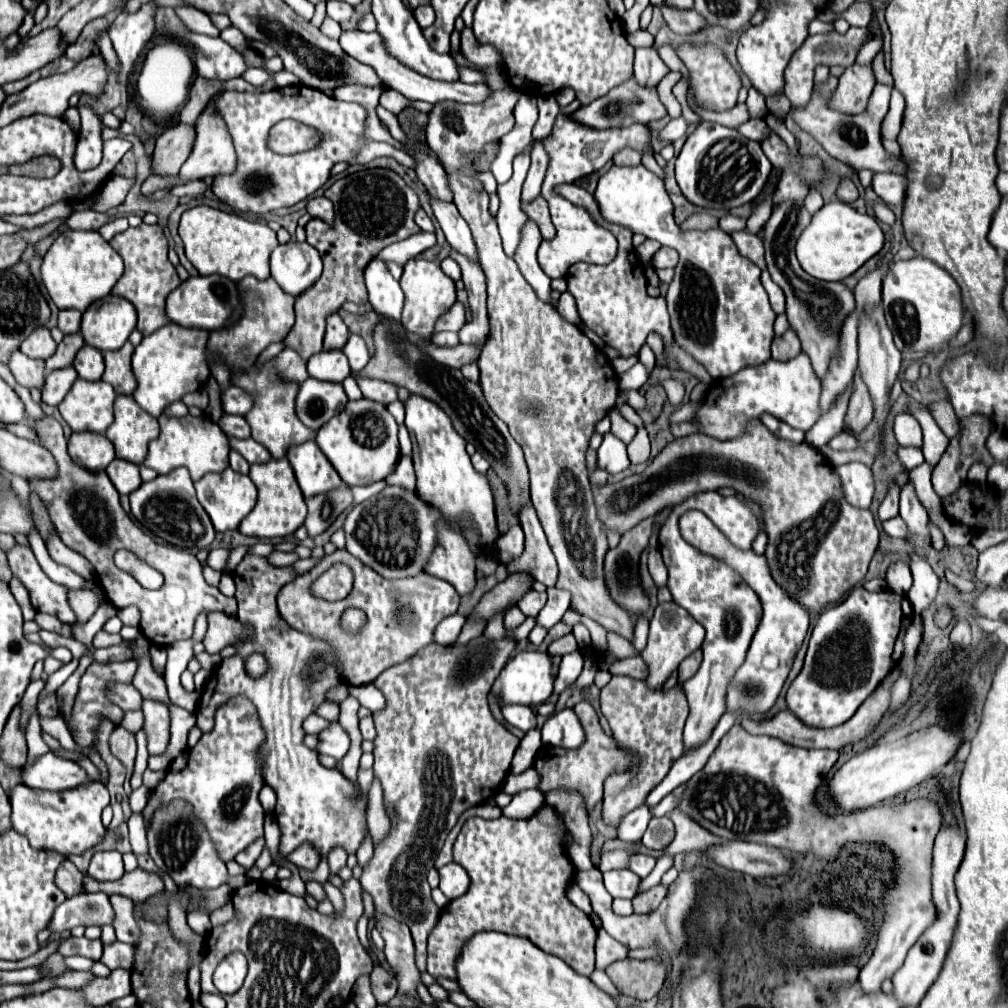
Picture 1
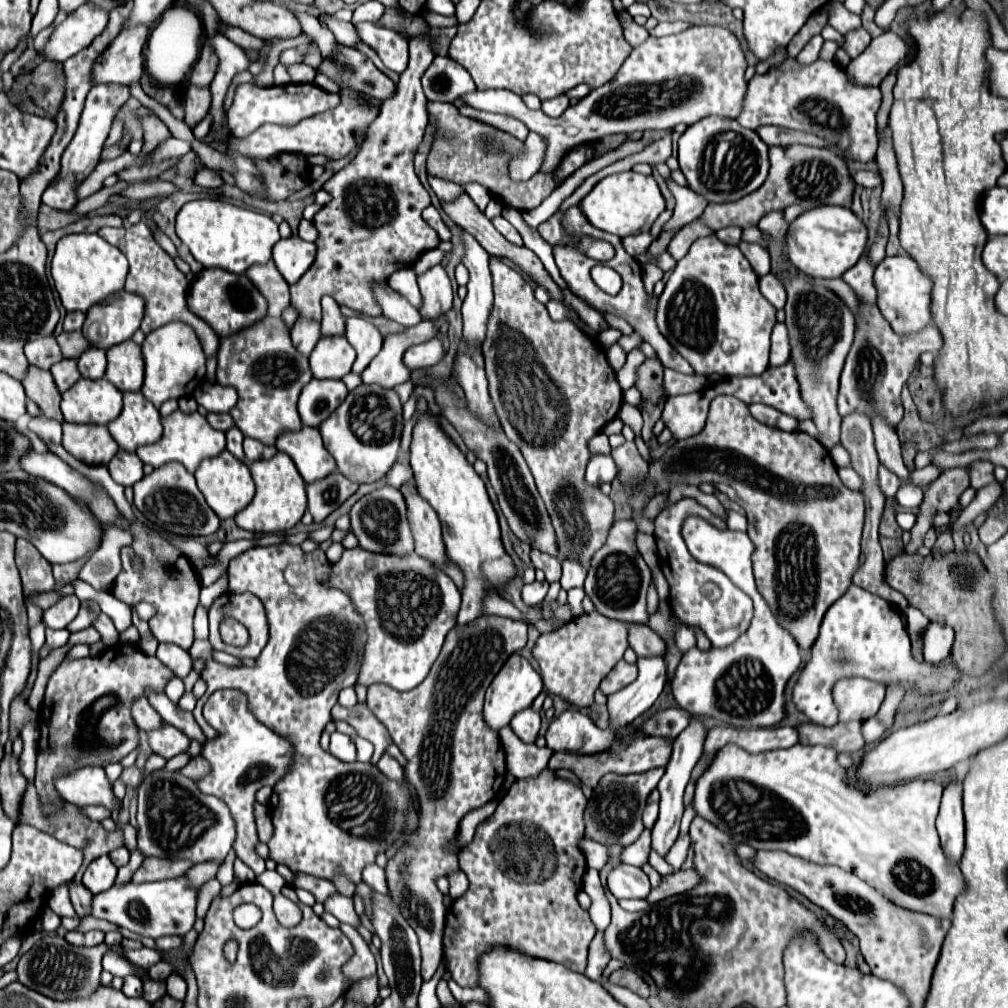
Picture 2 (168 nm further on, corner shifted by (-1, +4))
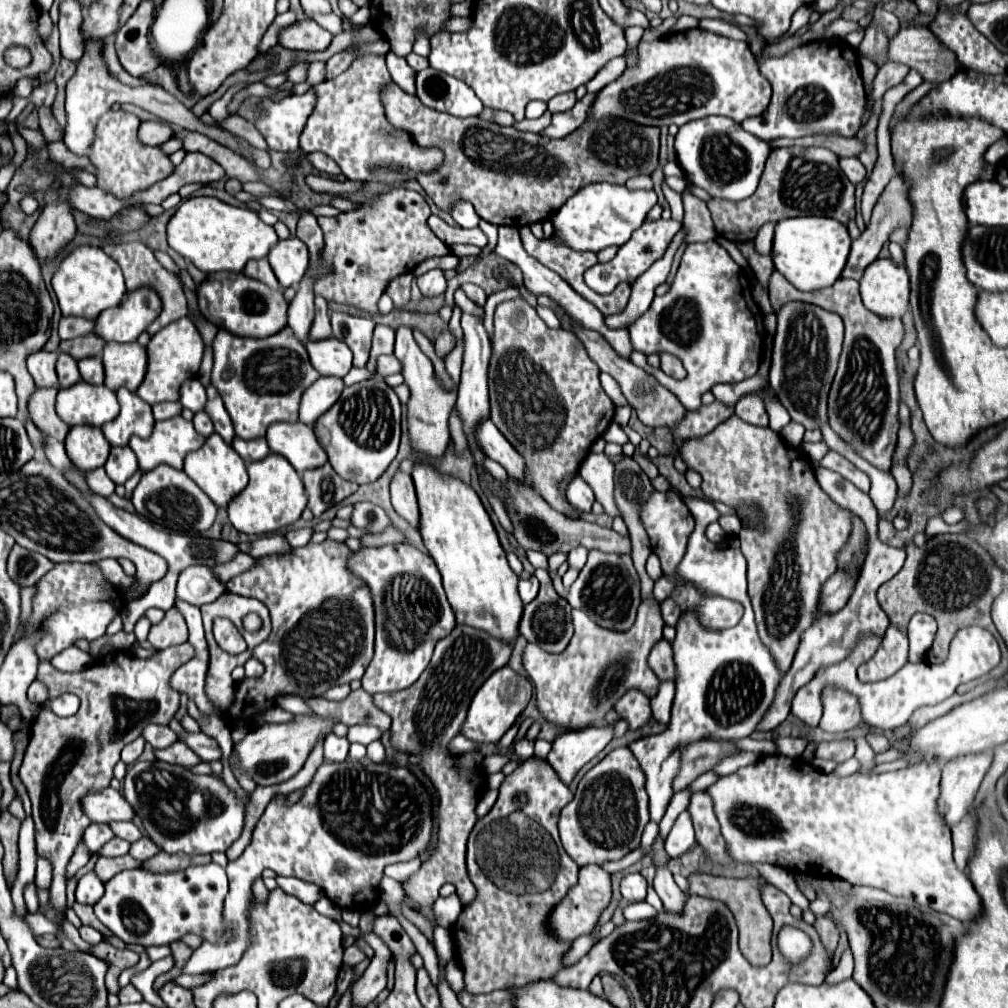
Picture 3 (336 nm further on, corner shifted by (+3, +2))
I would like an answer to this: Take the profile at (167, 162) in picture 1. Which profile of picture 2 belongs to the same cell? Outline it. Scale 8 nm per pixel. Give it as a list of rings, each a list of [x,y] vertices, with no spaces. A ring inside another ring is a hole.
[[[189,86],[187,96],[185,96],[185,118],[183,118],[183,122],[189,128],[195,128],[207,116],[209,104],[211,104],[209,88]]]

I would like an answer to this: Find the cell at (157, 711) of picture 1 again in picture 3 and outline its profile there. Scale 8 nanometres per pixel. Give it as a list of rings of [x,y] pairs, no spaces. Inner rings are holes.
[[[175,742],[165,750],[155,750],[157,760],[169,762],[169,764],[179,764],[185,768],[197,766],[201,762],[201,758],[197,758],[197,754],[193,754],[193,750],[189,750],[189,746],[185,746],[183,742]]]

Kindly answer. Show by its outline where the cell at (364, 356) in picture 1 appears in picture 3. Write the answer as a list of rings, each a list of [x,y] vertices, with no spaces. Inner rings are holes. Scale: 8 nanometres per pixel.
[[[331,312],[333,338],[345,342],[353,352],[353,366],[363,368],[369,360],[371,336],[375,322],[371,318],[359,318],[345,312]]]

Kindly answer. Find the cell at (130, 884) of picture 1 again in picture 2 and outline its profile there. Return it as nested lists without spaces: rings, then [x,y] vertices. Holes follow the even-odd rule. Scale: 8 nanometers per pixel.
[[[145,858],[143,864],[133,874],[133,882],[155,882],[167,878],[179,878],[191,868],[187,860],[161,860],[161,858]]]

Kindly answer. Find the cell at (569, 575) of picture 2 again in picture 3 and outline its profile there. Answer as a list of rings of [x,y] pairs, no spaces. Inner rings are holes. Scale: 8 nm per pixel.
[[[577,546],[577,548],[573,548],[573,552],[569,552],[569,566],[571,568],[583,568],[585,566],[585,560],[587,560],[587,548],[583,548],[583,546]]]

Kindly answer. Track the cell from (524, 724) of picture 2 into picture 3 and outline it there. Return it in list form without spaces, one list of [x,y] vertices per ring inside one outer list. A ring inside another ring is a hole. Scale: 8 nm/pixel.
[[[519,740],[517,744],[515,744],[515,754],[521,758],[521,760],[527,760],[527,758],[531,758],[533,756],[533,742],[529,742],[529,740]]]

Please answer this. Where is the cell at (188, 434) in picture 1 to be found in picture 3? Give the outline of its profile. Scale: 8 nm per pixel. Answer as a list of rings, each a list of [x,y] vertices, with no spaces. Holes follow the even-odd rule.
[[[175,416],[163,422],[155,422],[151,436],[145,440],[133,436],[129,440],[129,448],[135,452],[143,472],[153,470],[159,464],[181,470],[185,454],[199,450],[203,442],[205,438],[195,432],[193,422],[183,420],[183,416]]]

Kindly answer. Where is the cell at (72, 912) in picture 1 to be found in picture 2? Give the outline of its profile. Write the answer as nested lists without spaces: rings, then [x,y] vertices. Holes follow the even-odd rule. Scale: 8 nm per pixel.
[[[185,876],[145,884],[129,882],[125,886],[113,886],[105,892],[95,894],[91,904],[91,916],[113,922],[121,928],[127,928],[147,938],[159,938],[165,934],[185,936],[195,922],[195,902],[197,890],[191,888]]]

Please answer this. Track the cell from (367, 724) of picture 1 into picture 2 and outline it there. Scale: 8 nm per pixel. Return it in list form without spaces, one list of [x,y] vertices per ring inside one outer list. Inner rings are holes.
[[[335,704],[333,710],[333,720],[351,720],[351,726],[355,728],[357,736],[369,740],[375,746],[375,754],[371,758],[371,764],[375,766],[379,758],[385,754],[387,744],[391,742],[387,728],[373,716],[373,712],[365,704],[357,704],[355,708],[343,708],[341,704]]]

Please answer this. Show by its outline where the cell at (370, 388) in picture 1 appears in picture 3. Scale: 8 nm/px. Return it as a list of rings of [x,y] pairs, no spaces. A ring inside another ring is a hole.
[[[377,324],[375,334],[373,334],[373,348],[371,348],[371,358],[367,362],[367,368],[375,374],[375,360],[381,354],[393,354],[393,344],[395,344],[395,330],[391,326]]]

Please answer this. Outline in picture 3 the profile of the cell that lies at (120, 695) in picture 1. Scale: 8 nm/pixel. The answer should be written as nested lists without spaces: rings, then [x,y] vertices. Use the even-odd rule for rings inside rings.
[[[145,726],[143,730],[143,738],[153,746],[153,748],[167,748],[173,742],[177,742],[177,734],[169,728],[169,726]]]

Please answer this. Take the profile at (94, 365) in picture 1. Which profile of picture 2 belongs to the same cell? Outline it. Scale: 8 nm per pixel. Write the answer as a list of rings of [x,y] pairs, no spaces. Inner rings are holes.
[[[91,346],[77,358],[77,364],[79,364],[79,372],[83,378],[93,378],[93,380],[103,378],[105,364],[107,364],[105,350]]]

